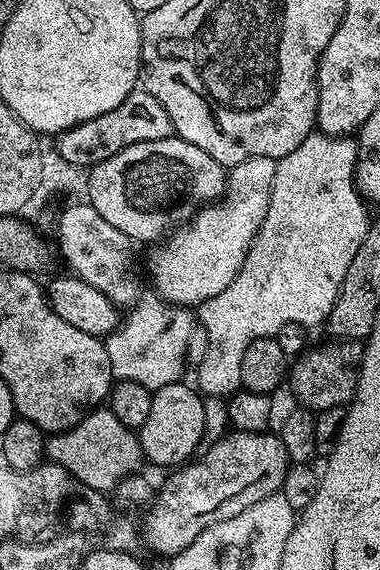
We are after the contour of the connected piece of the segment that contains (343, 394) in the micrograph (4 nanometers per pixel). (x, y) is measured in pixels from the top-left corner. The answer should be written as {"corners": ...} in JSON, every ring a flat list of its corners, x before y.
{"corners":[[347,339,330,343,334,344,322,344,319,348,307,347,306,351,293,361,288,372,288,384,289,387,294,387,294,392,298,395,297,403,315,413,349,405,358,385,358,369,362,367,361,343]]}

